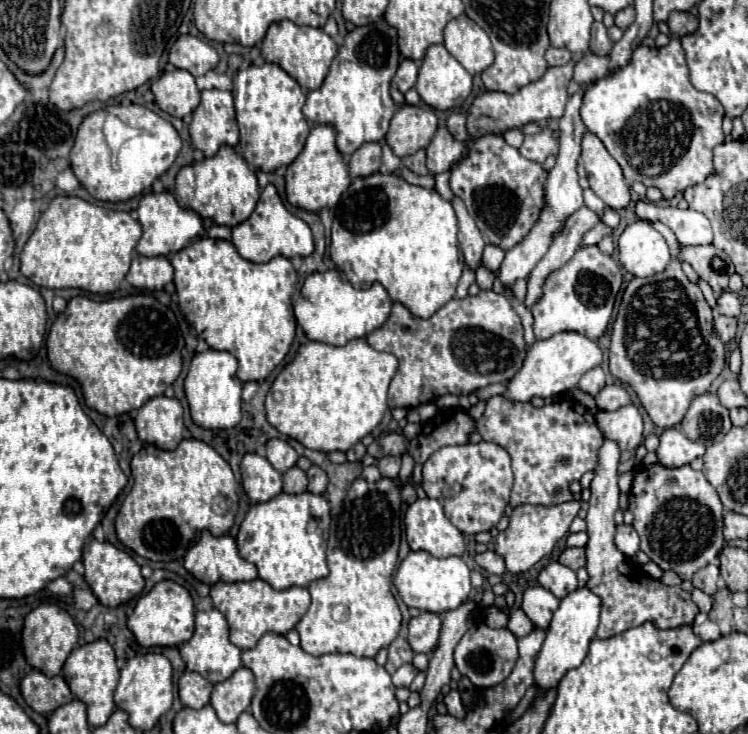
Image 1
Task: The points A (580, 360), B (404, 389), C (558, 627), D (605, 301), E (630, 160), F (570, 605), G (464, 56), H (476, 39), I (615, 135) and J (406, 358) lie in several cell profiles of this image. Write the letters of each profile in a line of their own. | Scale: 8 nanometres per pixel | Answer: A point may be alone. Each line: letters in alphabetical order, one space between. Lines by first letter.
A
B J
C F
D
E I
G H

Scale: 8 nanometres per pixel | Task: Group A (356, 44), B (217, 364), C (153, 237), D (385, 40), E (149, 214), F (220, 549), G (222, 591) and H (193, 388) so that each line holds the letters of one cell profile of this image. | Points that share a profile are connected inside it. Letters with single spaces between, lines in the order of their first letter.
A D
B H
C E
F
G

